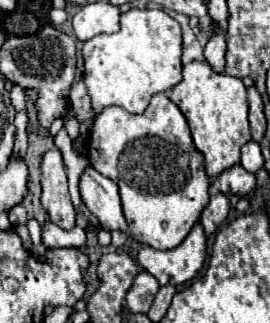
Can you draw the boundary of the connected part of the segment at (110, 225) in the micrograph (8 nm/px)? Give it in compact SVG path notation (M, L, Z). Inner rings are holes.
M86 167L80 179L80 195L92 215L98 217L102 229L128 233L128 223L120 205L118 185L112 179L100 175L94 167Z

